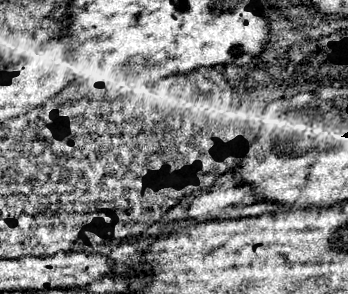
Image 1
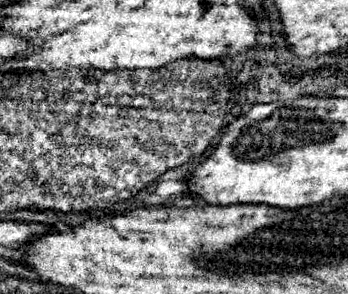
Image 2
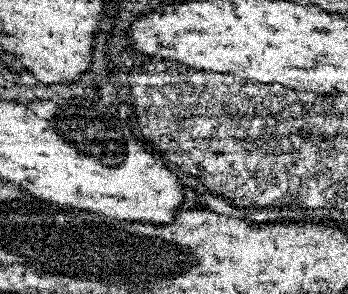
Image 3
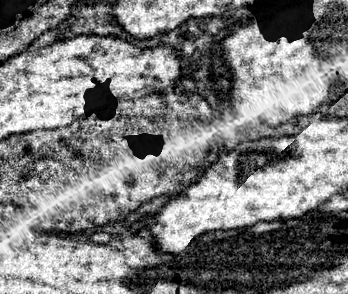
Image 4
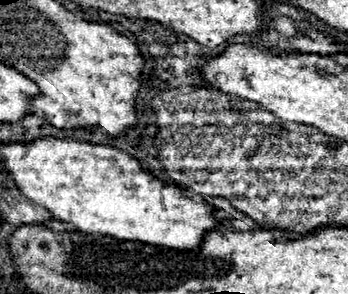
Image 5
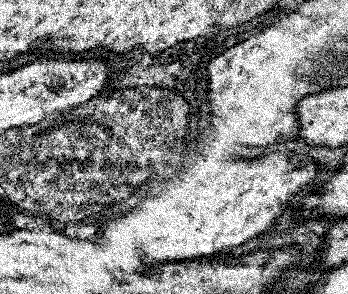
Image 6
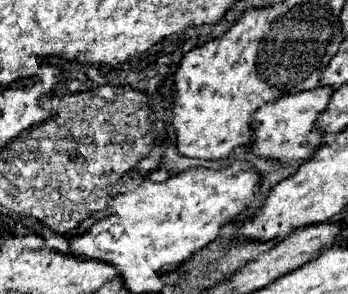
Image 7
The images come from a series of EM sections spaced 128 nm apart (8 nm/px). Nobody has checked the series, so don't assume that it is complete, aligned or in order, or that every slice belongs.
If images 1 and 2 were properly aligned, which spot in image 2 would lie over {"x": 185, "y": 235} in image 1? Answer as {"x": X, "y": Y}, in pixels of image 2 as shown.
{"x": 158, "y": 216}

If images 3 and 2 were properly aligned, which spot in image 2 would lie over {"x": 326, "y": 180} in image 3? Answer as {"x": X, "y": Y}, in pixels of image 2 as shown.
{"x": 20, "y": 169}

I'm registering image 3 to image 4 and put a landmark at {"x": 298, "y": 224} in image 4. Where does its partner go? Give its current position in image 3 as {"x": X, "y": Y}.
{"x": 82, "y": 219}

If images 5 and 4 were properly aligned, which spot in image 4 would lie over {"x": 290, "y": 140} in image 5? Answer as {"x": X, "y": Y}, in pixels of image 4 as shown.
{"x": 53, "y": 146}

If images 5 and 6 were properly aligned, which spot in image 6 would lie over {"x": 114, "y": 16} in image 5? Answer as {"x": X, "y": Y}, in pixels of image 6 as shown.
{"x": 254, "y": 15}

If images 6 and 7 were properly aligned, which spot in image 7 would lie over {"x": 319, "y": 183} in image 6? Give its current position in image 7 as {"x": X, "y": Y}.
{"x": 300, "y": 176}

